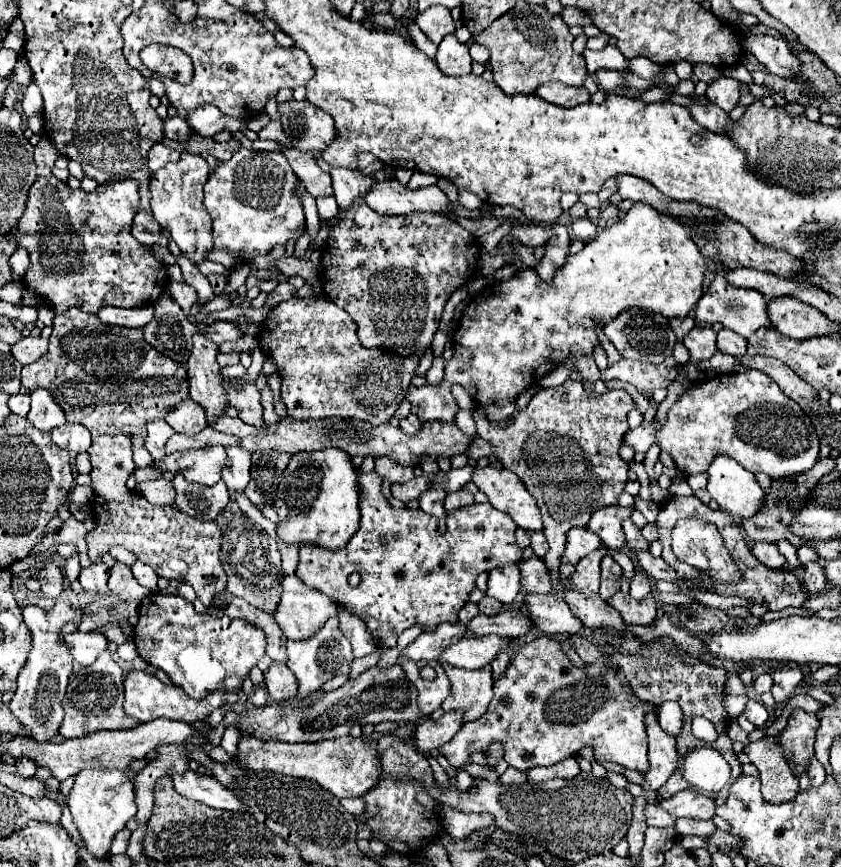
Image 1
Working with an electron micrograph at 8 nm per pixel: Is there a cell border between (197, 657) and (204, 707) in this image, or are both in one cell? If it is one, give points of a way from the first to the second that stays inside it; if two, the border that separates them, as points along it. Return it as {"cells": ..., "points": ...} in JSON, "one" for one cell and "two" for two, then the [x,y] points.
{"cells":"two","points":[[173,684],[181,687],[188,697],[195,700],[204,699],[204,697],[216,692],[218,689],[225,689],[229,692]]}

